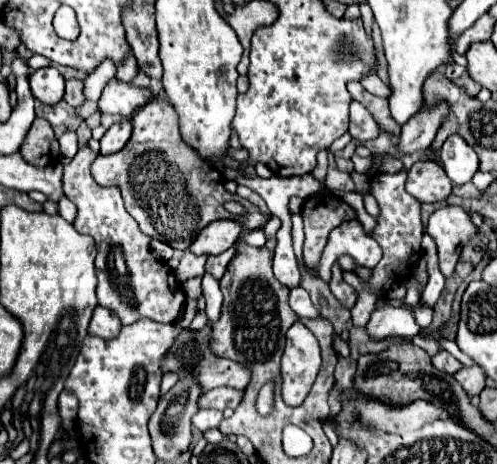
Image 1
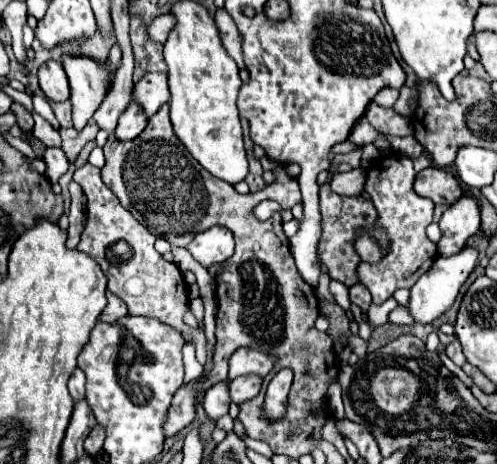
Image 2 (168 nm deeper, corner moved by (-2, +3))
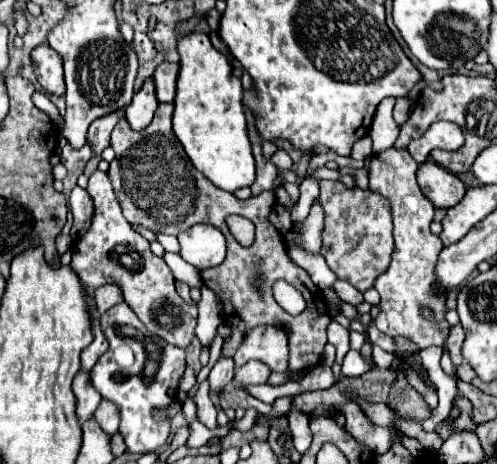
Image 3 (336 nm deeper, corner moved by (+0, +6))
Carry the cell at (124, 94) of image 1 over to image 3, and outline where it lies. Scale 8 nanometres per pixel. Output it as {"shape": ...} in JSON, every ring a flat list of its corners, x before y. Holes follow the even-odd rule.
{"shape":[[162,63,154,71,154,87,156,97,160,103,172,103,176,95,176,75,178,75,178,63]]}

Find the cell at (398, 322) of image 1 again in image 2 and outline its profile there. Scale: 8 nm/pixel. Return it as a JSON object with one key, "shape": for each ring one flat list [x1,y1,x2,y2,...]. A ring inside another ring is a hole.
{"shape":[[462,248,454,256,448,256,448,258,438,256,436,258,432,268,424,276,420,276,420,280,410,290,410,308,408,310,416,318,416,322,430,324,434,318,438,318,446,310,450,310,450,306,454,304,460,288,464,286,464,282,472,274,472,270,476,266,476,260,478,260,478,250,476,248]]}

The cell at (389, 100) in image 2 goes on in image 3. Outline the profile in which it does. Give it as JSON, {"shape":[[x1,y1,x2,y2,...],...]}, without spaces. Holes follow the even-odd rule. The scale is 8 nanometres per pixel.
{"shape":[[386,97,380,101,374,121,372,121,372,129,370,129,370,137,374,141,372,151,380,153,386,151,388,147,394,145,394,141,398,139,398,125,392,119,392,107,394,107,394,97]]}

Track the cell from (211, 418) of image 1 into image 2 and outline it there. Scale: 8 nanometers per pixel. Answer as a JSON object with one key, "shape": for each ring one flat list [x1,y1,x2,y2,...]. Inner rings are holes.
{"shape":[[228,380,218,382,214,386,210,386,206,390,206,400,204,400,204,410,210,418,220,418,224,414,228,414,228,406,230,406,230,392,228,392]]}

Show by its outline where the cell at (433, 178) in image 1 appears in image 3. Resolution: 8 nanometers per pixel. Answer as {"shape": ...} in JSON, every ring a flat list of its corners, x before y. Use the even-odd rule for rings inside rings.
{"shape":[[424,161,418,169,418,185,434,207,454,207,466,193,464,183,434,161]]}

